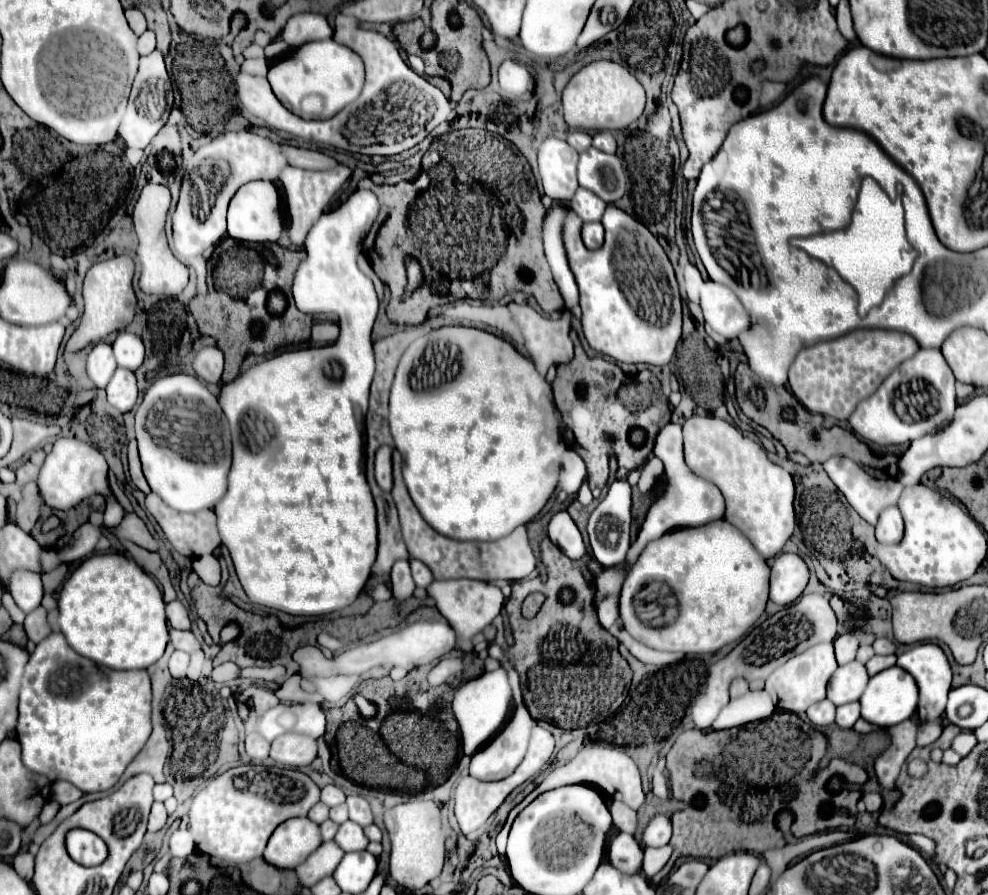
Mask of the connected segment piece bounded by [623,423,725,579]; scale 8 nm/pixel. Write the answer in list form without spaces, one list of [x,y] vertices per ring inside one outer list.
[[[669,423],[665,425],[657,439],[655,439],[655,447],[653,447],[653,455],[659,457],[665,465],[665,477],[667,477],[667,489],[665,493],[649,507],[649,513],[645,517],[645,523],[635,539],[635,543],[629,547],[627,551],[627,557],[625,557],[625,563],[623,563],[623,579],[625,575],[629,573],[629,569],[633,567],[633,563],[637,561],[637,557],[641,555],[641,551],[645,549],[645,545],[657,537],[661,537],[663,533],[671,531],[671,529],[679,529],[679,527],[699,527],[699,525],[707,525],[711,521],[717,521],[723,517],[725,513],[725,501],[723,501],[723,495],[721,491],[693,475],[687,467],[685,467],[685,459],[683,459],[683,437],[681,437],[681,425],[679,423]]]

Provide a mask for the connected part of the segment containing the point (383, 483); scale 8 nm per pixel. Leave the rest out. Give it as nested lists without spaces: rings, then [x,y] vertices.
[[[383,445],[375,455],[375,479],[379,481],[379,487],[387,489],[387,491],[391,491],[391,487],[393,487],[391,453],[393,453],[393,447]]]

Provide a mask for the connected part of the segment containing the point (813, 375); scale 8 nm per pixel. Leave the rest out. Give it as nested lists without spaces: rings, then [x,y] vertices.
[[[885,329],[851,331],[843,337],[801,349],[789,369],[789,387],[809,411],[845,421],[859,401],[875,393],[885,377],[917,351],[919,343],[909,333]]]

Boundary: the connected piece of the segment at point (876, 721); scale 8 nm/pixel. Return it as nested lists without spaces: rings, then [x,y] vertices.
[[[895,665],[869,679],[869,685],[859,699],[861,717],[877,727],[891,727],[891,725],[897,725],[897,723],[909,719],[917,709],[917,701],[919,701],[919,691],[917,691],[915,679],[905,669]]]

